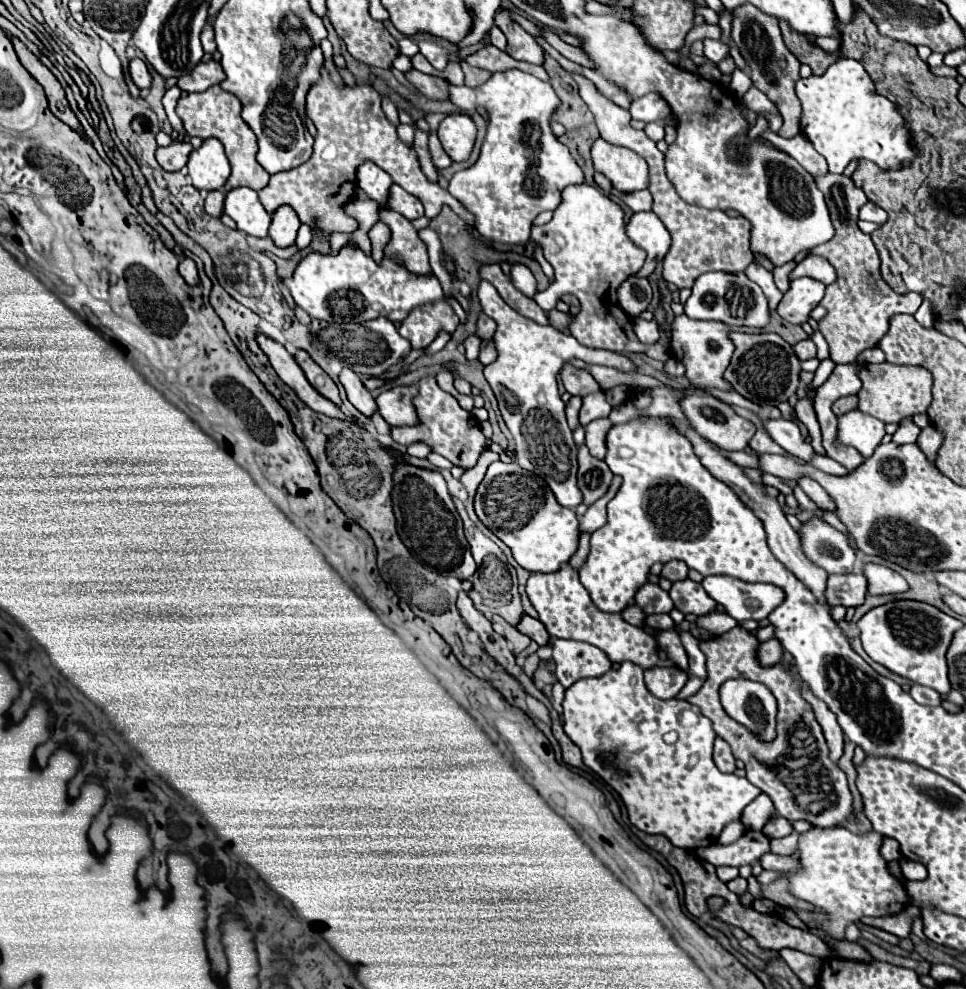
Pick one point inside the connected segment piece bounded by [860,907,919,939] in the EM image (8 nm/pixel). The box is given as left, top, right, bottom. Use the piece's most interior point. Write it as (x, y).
(901, 925)

